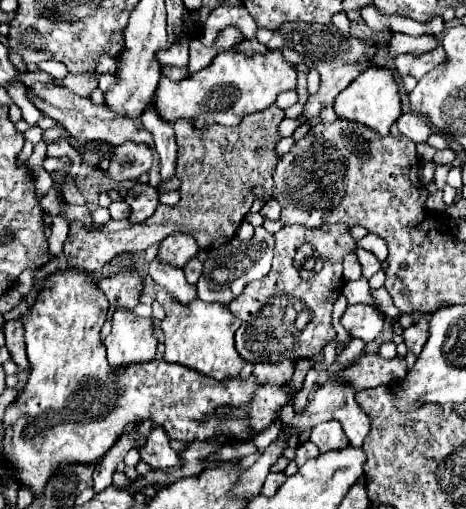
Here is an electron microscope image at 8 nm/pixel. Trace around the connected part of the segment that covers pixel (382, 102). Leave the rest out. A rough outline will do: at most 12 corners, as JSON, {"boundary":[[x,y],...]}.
{"boundary":[[367,68],[335,98],[339,118],[387,136],[401,116],[395,74]]}

